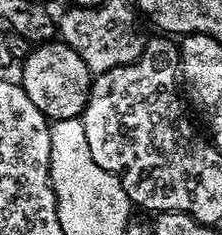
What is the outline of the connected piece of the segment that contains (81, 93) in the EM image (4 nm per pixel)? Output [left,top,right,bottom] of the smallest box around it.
[20,40,92,122]

